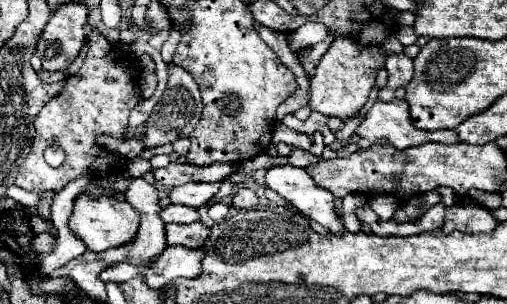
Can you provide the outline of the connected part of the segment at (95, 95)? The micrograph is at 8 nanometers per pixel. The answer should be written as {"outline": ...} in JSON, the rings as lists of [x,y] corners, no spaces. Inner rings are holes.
{"outline":[[[92,31],[88,35],[88,55],[80,71],[66,79],[64,91],[48,101],[40,113],[34,119],[34,143],[26,157],[26,161],[20,165],[16,175],[16,185],[42,193],[42,191],[60,191],[68,181],[80,177],[86,169],[94,169],[94,175],[106,177],[110,173],[120,173],[124,169],[124,159],[116,157],[114,153],[102,149],[96,145],[96,137],[102,133],[108,133],[116,139],[120,139],[128,129],[128,113],[130,109],[142,99],[138,91],[138,71],[128,69],[128,61],[112,59],[110,57],[110,43],[104,35]],[[48,145],[58,145],[66,151],[66,161],[60,167],[50,167],[44,161],[44,149]]]}

